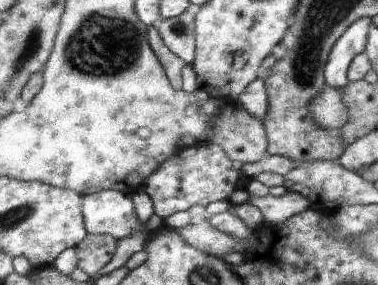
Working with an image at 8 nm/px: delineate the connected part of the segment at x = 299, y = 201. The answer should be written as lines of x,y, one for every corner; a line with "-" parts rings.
287,192
281,197
270,194
263,197
249,195
247,202
260,210
264,218
264,224
273,225
282,224
291,216
310,207
309,200
304,195
295,192

